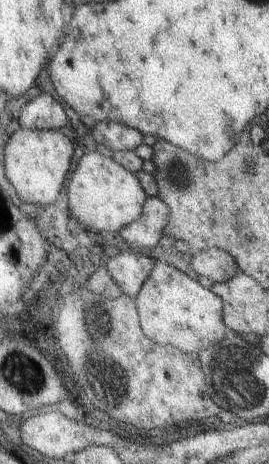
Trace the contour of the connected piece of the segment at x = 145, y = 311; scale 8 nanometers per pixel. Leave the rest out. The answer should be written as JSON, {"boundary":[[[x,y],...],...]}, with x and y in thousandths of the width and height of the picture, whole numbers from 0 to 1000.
{"boundary":[[[572,563],[494,651],[517,707],[569,737],[732,761],[836,724],[844,707],[822,690],[829,653],[814,638],[784,623],[747,619],[729,599],[703,599],[632,569]]]}

